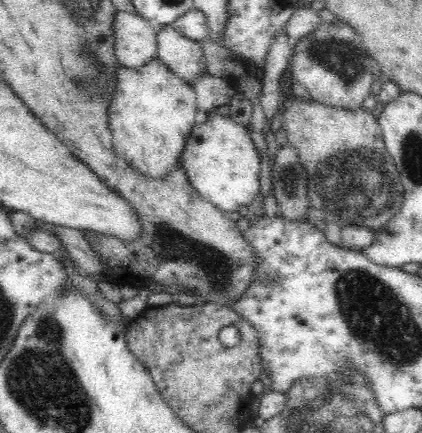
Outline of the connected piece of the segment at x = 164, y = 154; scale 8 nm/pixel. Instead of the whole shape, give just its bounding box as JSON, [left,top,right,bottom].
[108,58,197,178]

